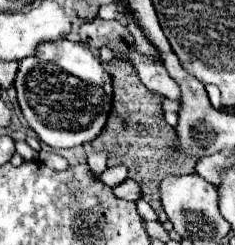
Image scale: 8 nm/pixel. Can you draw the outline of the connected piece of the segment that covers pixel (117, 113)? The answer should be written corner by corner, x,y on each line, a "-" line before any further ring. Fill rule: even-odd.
112,59
104,67
114,81
114,103
112,103
106,131
94,141
92,149
102,151
102,147
106,147
106,151
110,151
110,163
108,163
110,167
112,165
128,167
128,177
140,185
142,197
152,205
152,209
158,215
158,221
164,223
168,217
160,205
158,183
166,175
194,173
194,165
198,163
198,159
172,159
170,157
170,147
178,145
178,135
164,121
164,111
162,111
164,97
142,85
130,61
122,61
116,67
116,59

